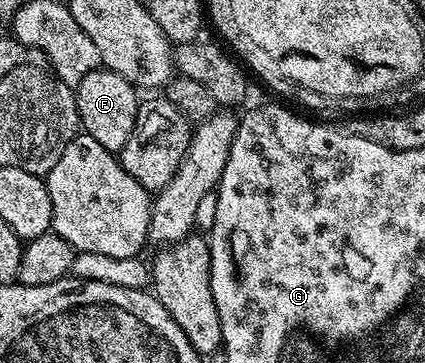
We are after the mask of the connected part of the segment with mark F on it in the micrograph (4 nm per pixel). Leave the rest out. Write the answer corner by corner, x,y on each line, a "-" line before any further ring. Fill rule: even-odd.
100,67
89,71
89,75
85,75
85,79
81,79
81,83
75,89
75,102
82,132
93,135
93,139
97,139
101,147
118,155
125,143
129,143
129,135
133,135
141,104
141,97
138,95
140,96
136,86
109,68

